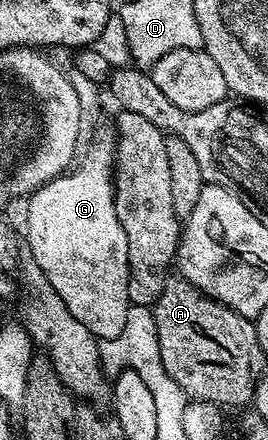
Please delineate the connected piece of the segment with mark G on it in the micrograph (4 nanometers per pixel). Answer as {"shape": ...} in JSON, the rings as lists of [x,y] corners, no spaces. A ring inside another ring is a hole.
{"shape":[[[111,139],[96,140],[92,144],[92,149],[85,154],[84,161],[73,172],[68,170],[56,176],[50,182],[42,185],[41,188],[37,188],[26,200],[26,203],[28,203],[28,240],[26,236],[26,246],[32,251],[34,262],[38,262],[38,266],[42,266],[42,274],[46,274],[46,278],[50,278],[50,286],[54,286],[54,290],[58,290],[62,302],[66,302],[66,310],[70,310],[70,314],[74,314],[74,318],[78,318],[78,322],[82,322],[82,326],[86,326],[86,330],[90,330],[90,334],[94,334],[100,340],[109,340],[118,334],[122,334],[122,330],[126,326],[126,314],[130,307],[128,302],[128,247],[126,246],[126,230],[122,230],[122,226],[116,217],[114,198],[112,197],[113,187],[113,141]]]}

